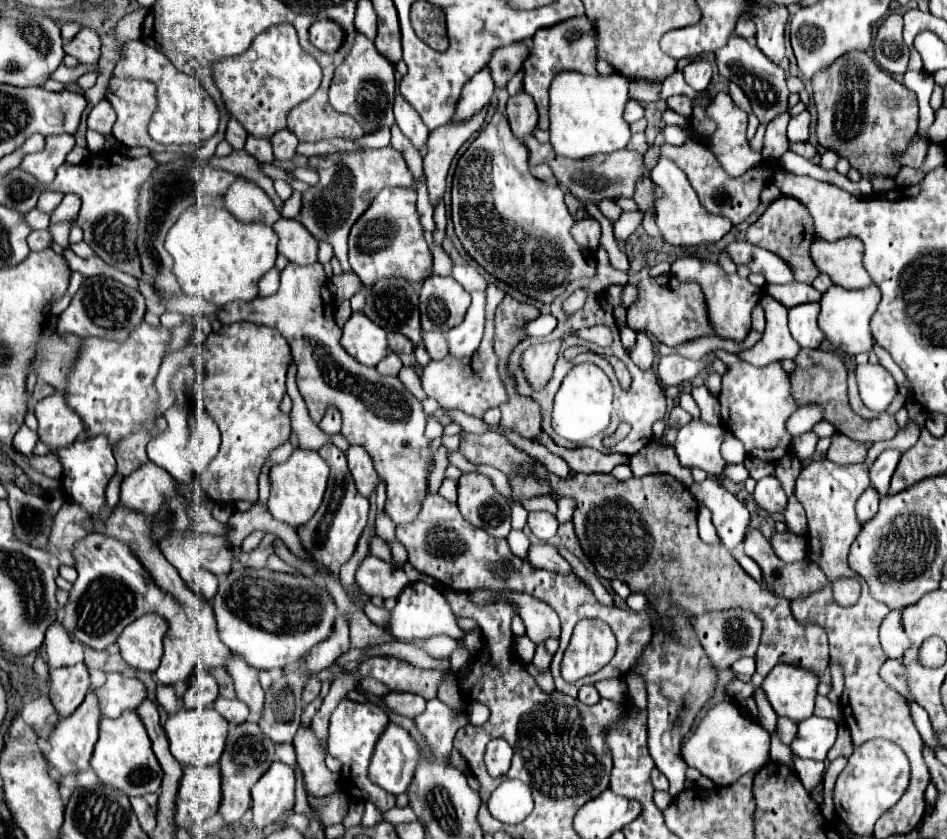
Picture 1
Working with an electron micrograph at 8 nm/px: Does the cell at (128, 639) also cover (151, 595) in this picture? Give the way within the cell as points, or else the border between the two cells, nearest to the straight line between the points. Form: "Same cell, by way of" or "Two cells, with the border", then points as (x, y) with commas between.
Two cells, with the border (116, 642), (119, 634), (131, 622), (150, 613), (160, 614), (167, 620), (169, 626), (163, 641), (164, 653), (160, 664)

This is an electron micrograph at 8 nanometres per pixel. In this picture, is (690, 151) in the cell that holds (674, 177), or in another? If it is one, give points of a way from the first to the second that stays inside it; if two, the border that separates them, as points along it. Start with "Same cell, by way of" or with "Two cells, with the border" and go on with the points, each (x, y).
Two cells, with the border (660, 157), (667, 157), (676, 162), (676, 165), (685, 171), (691, 186), (693, 186), (697, 194)

